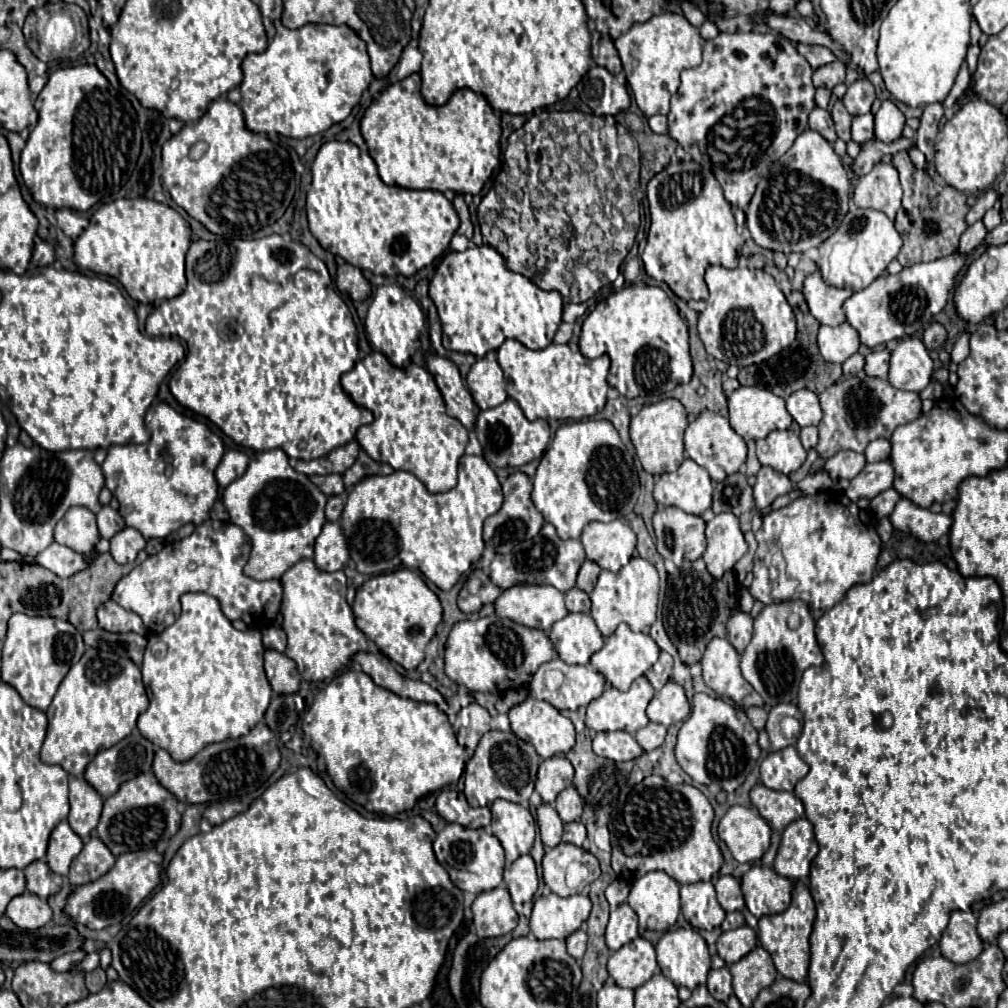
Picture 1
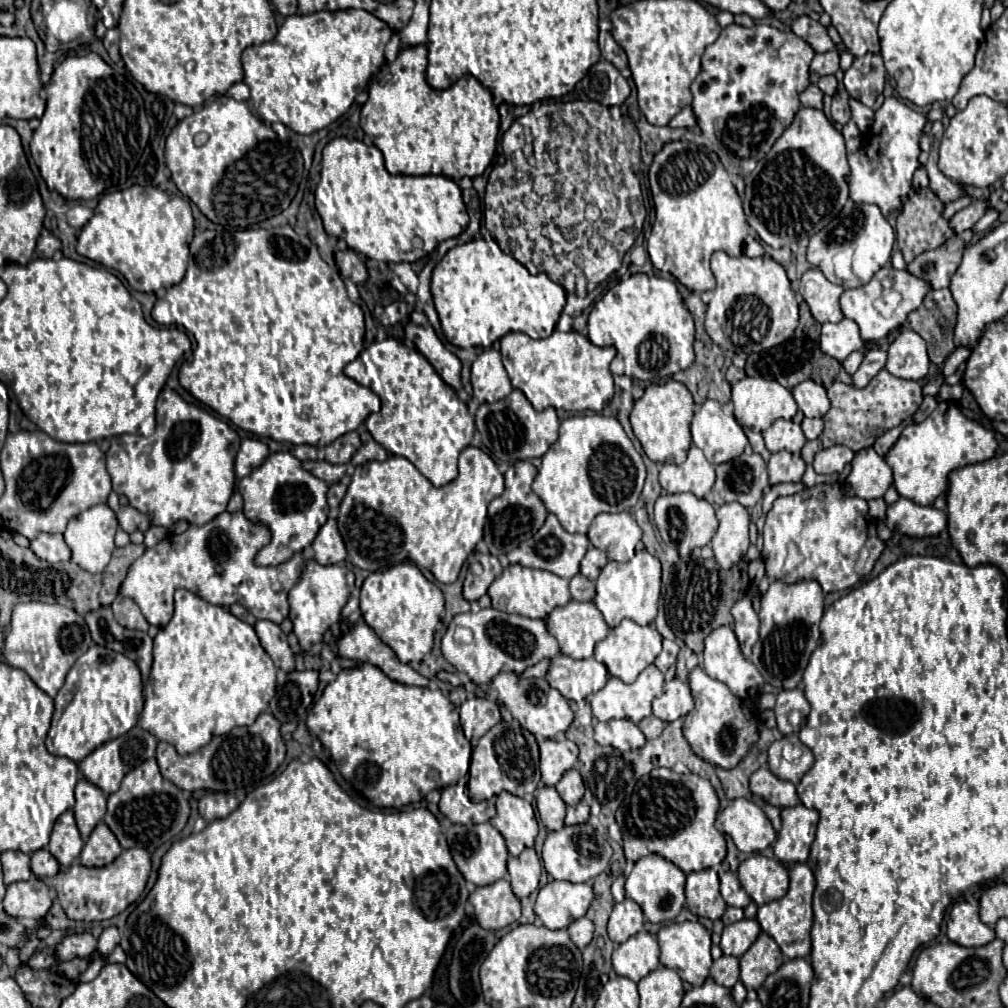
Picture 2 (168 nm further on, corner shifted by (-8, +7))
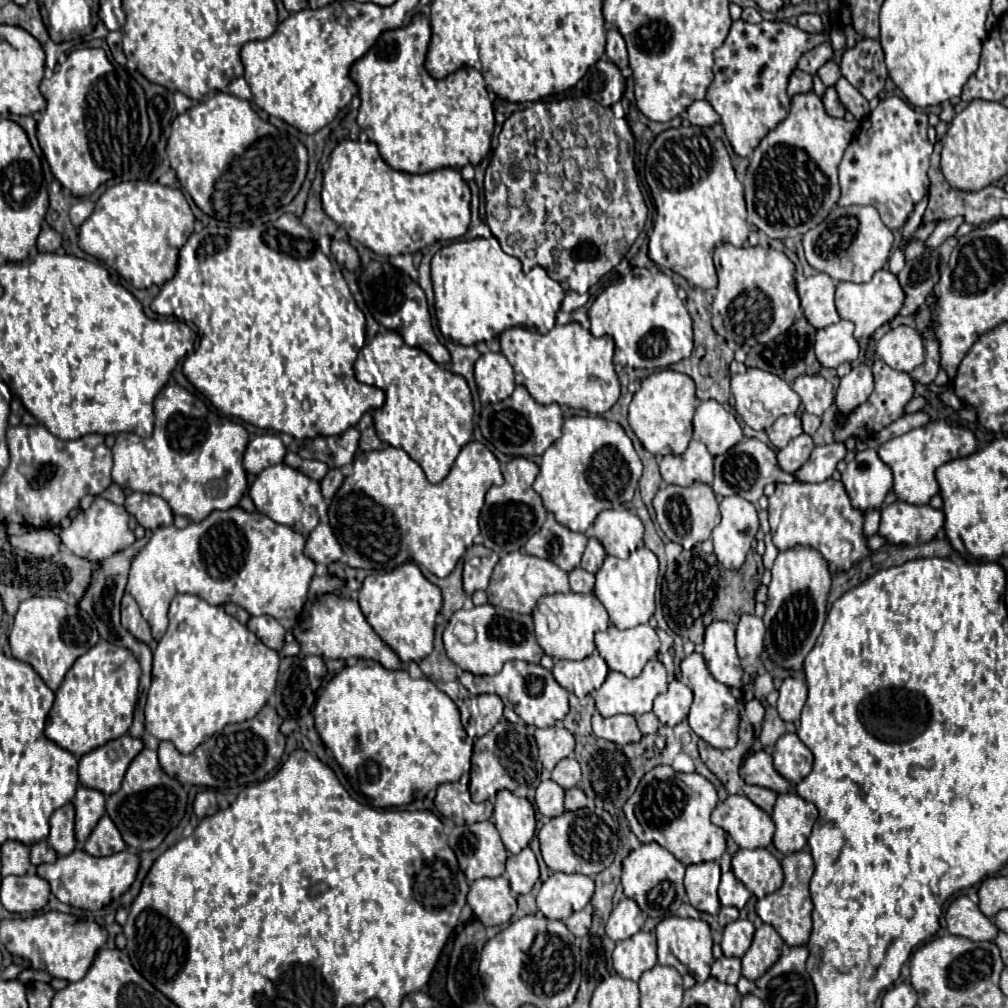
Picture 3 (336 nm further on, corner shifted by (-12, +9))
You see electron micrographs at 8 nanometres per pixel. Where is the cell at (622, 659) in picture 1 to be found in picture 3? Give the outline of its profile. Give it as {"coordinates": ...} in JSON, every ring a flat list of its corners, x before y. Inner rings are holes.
{"coordinates":[[639,624,627,630,609,626,605,632,595,634,595,646,609,670,635,678,641,674,643,666,657,656,661,642,649,624]]}

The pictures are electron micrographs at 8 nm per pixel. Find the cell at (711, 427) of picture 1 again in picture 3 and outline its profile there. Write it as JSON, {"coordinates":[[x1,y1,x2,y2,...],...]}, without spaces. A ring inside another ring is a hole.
{"coordinates":[[717,400,701,402,693,418,695,438,701,440,713,456,725,454,745,436,733,412,725,410]]}

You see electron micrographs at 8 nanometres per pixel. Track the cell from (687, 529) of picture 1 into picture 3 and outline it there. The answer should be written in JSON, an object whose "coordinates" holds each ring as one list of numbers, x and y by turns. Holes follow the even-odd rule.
{"coordinates":[[691,484,687,488,681,488,681,486,663,486,657,496,653,498,653,508,657,512,657,522,663,530,663,534,671,540,671,542,677,542,681,544,685,550,691,550,695,544,699,542,705,542,713,528,719,524,721,520,721,514,719,514,719,504,715,500,715,494,711,490,711,486,707,484]]}

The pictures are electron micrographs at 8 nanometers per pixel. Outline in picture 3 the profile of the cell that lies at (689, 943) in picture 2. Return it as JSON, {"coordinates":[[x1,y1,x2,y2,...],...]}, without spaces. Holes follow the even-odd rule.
{"coordinates":[[669,916,657,924,655,934,657,934,658,963,674,967,682,976,689,971,697,982,705,982,709,978,709,970,715,958,711,954,711,946,714,945,712,930,709,930,707,922]]}

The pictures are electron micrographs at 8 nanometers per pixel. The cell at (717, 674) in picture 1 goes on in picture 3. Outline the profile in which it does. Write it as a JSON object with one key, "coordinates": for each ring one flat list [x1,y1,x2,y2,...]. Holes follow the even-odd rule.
{"coordinates":[[713,622,705,630,703,656,715,680,729,688,743,688,743,668,735,650,735,626]]}

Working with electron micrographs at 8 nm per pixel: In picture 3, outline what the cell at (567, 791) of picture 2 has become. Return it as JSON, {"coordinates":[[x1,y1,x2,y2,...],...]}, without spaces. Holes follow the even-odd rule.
{"coordinates":[[565,758,555,766,555,770,551,772,551,778,565,790,577,788,581,782,581,768,575,758]]}

